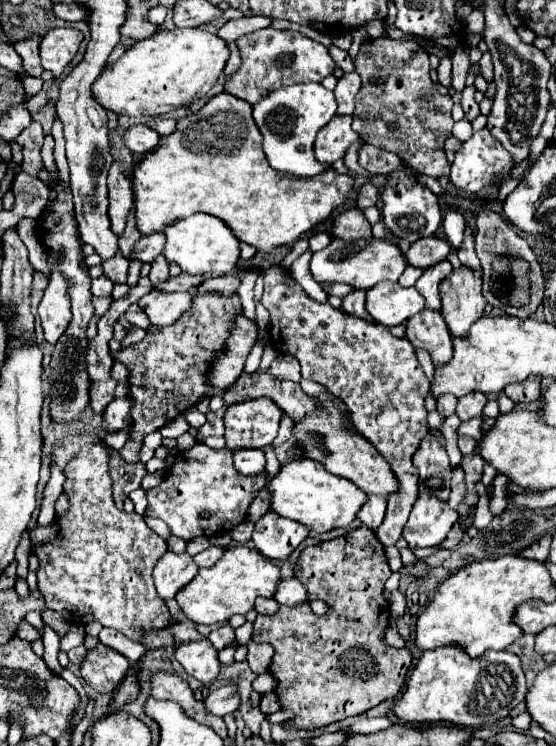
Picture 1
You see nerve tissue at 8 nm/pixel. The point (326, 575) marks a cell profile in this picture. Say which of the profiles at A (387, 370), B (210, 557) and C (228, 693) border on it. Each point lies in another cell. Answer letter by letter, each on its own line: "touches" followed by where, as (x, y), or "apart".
A: touches (378, 539)
B: apart
C: apart

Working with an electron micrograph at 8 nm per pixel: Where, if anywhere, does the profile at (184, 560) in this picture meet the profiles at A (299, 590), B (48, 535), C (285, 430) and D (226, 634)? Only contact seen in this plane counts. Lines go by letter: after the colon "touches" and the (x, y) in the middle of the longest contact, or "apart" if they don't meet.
A: apart
B: touches (153, 579)
C: apart
D: apart

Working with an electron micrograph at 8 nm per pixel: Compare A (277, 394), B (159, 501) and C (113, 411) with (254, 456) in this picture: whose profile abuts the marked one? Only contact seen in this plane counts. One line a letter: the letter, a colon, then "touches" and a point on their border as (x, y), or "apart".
A: apart
B: touches (240, 472)
C: apart

